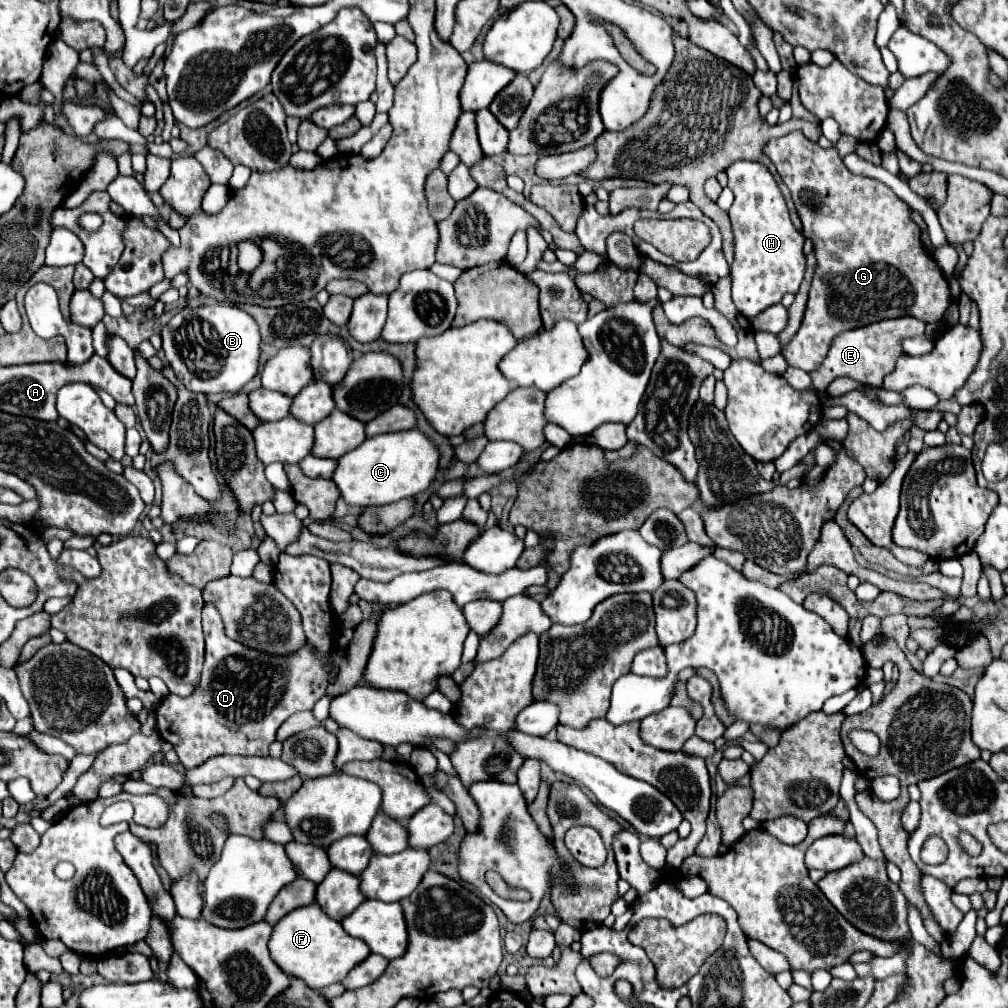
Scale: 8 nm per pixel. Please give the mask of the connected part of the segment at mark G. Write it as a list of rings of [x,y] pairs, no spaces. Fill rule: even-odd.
[[[790,132],[788,136],[770,140],[762,148],[762,152],[774,162],[778,174],[788,186],[802,220],[802,234],[804,238],[812,240],[816,254],[816,270],[802,326],[794,336],[794,342],[782,348],[782,354],[790,366],[804,372],[816,370],[826,358],[830,342],[840,332],[852,328],[902,316],[914,316],[926,324],[942,320],[946,308],[952,302],[948,280],[946,276],[942,276],[942,270],[938,268],[932,254],[920,242],[920,228],[910,218],[910,206],[900,200],[892,192],[892,188],[874,178],[852,174],[842,164],[836,148],[824,150],[818,144],[810,142],[802,132]]]

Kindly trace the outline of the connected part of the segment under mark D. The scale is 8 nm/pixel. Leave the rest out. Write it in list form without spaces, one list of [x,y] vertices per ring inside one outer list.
[[[282,552],[280,560],[276,564],[276,570],[274,570],[274,584],[286,598],[290,598],[290,602],[296,608],[302,608],[306,646],[302,646],[298,652],[286,654],[286,656],[252,650],[252,648],[228,638],[218,610],[212,604],[204,604],[201,617],[204,638],[206,638],[206,662],[204,662],[200,686],[194,690],[194,696],[180,698],[180,696],[170,694],[156,706],[158,732],[166,742],[174,744],[174,750],[176,750],[180,762],[184,764],[184,768],[202,766],[208,758],[222,756],[222,754],[268,756],[268,746],[274,742],[276,730],[280,728],[280,724],[296,712],[312,710],[314,704],[326,694],[328,674],[332,668],[328,654],[334,650],[334,636],[336,636],[336,618],[334,618],[334,612],[328,602],[328,594],[330,594],[328,562],[324,558],[318,558],[312,554],[290,556],[290,554]]]

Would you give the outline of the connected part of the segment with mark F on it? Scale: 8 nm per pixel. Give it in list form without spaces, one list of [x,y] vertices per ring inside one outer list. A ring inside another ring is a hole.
[[[316,902],[286,914],[274,926],[274,934],[270,938],[268,948],[274,962],[286,974],[306,980],[306,984],[316,990],[322,990],[334,982],[342,982],[348,972],[362,960],[366,960],[370,954],[370,948],[364,940],[346,934],[342,924],[324,914],[324,910]]]

